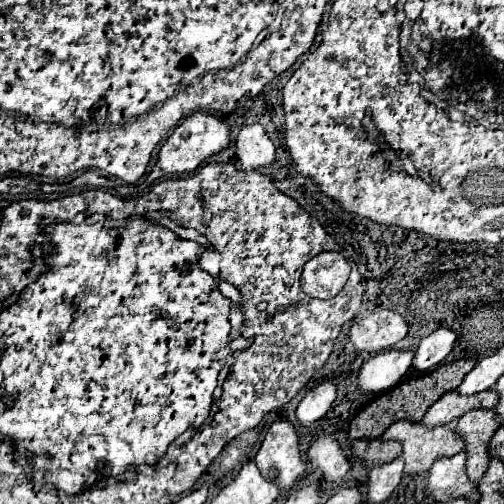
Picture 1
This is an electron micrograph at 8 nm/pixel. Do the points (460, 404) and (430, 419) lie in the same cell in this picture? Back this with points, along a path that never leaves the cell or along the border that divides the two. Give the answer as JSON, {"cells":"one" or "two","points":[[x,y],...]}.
{"cells":"one","points":[[446,410]]}

